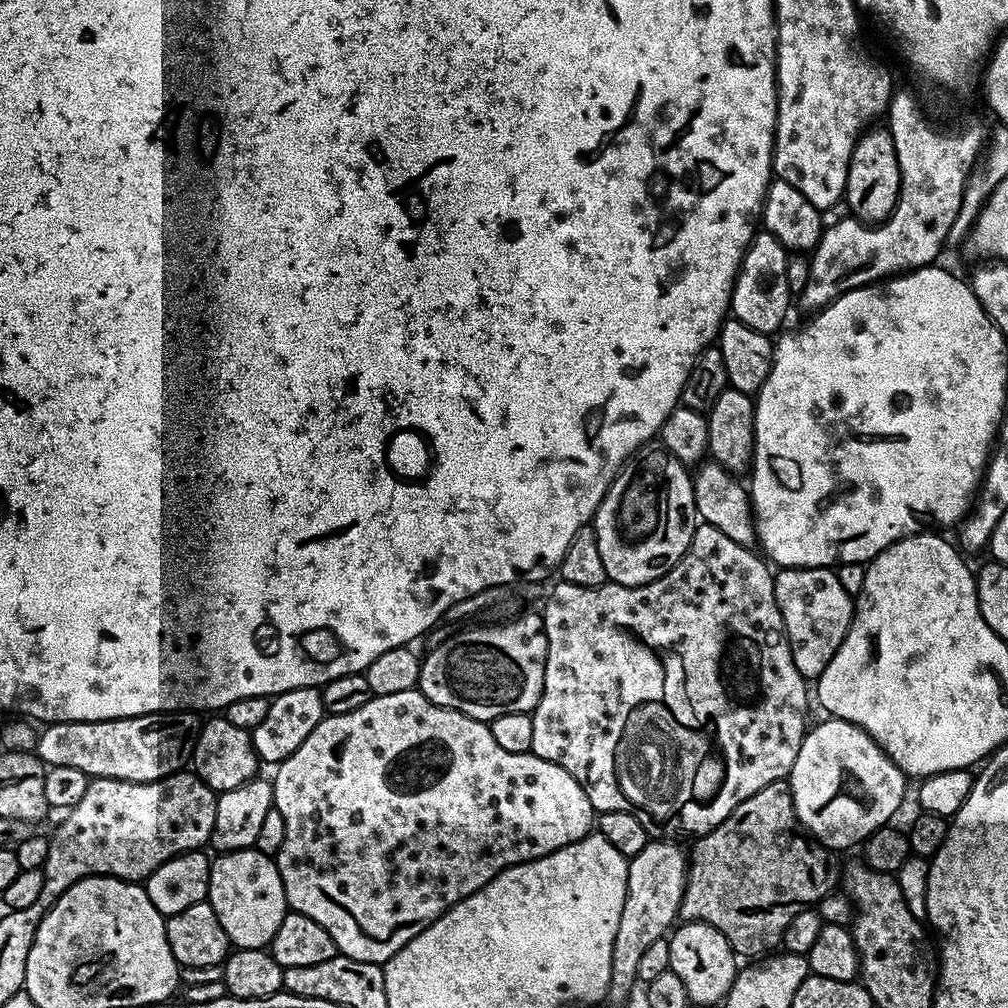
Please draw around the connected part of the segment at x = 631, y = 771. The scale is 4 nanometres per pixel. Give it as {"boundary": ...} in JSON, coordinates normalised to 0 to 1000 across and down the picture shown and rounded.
{"boundary":[[[694,518],[678,554],[649,577],[628,583],[606,577],[592,583],[559,577],[552,577],[549,581],[538,604],[544,644],[540,684],[536,695],[526,707],[529,714],[527,745],[534,752],[542,752],[542,756],[558,760],[562,768],[568,770],[577,784],[581,784],[581,792],[585,792],[592,807],[620,805],[627,808],[647,831],[693,831],[724,812],[726,805],[740,796],[744,788],[752,788],[756,780],[764,780],[764,776],[772,776],[784,768],[803,717],[804,679],[796,669],[792,669],[792,661],[788,661],[784,649],[782,630],[768,593],[767,564],[746,547],[743,541],[728,538],[720,534],[716,526],[708,526],[708,522]]]}

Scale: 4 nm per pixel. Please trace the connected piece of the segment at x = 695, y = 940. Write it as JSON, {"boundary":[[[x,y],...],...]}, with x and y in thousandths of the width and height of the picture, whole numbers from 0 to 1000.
{"boundary":[[[691,913],[676,916],[662,930],[662,934],[665,938],[663,959],[666,964],[673,966],[673,970],[677,970],[684,993],[688,997],[713,997],[724,982],[732,963],[732,949],[724,935],[720,935],[720,931],[715,925],[708,923],[708,919]]]}

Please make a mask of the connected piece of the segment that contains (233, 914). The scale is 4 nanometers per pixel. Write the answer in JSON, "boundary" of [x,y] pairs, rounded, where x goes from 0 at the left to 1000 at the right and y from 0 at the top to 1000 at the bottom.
{"boundary":[[[248,840],[215,848],[209,858],[204,896],[216,907],[227,938],[265,941],[272,927],[276,927],[276,919],[280,919],[280,911],[288,904],[273,852]]]}

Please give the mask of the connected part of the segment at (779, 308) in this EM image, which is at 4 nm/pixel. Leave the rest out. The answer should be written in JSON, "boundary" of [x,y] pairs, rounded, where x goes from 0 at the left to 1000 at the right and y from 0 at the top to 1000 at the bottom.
{"boundary":[[[757,228],[751,229],[746,235],[746,240],[738,253],[738,259],[734,262],[730,283],[726,285],[724,303],[725,313],[729,316],[740,319],[740,323],[748,327],[763,331],[773,330],[779,324],[777,321],[782,313],[782,301],[785,298],[787,301],[788,298],[788,292],[780,276],[780,264],[784,251],[781,246],[770,248],[771,240],[772,236],[768,236],[768,232]]]}

